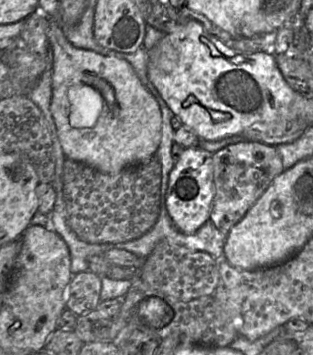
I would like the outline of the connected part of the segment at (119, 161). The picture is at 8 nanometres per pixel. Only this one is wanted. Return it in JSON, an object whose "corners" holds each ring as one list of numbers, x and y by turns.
{"corners":[[55,19,48,20,47,38,52,53,50,112,65,157,107,175,147,163,160,143,161,113,132,66,114,56,74,47]]}

